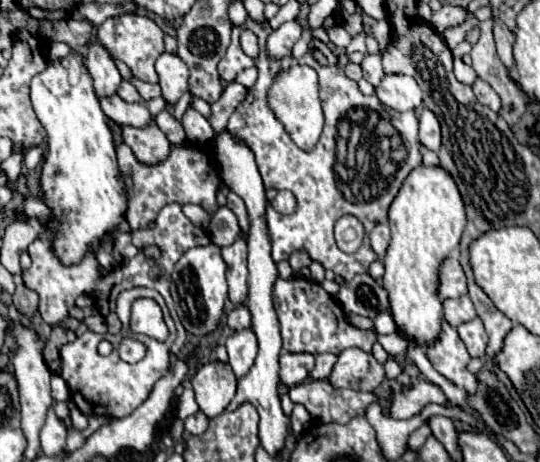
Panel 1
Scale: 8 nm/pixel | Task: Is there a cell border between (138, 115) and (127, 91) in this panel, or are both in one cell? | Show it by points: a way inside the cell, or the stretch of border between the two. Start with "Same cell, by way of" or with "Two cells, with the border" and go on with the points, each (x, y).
Two cells, with the border (117, 93), (125, 102), (143, 102)

